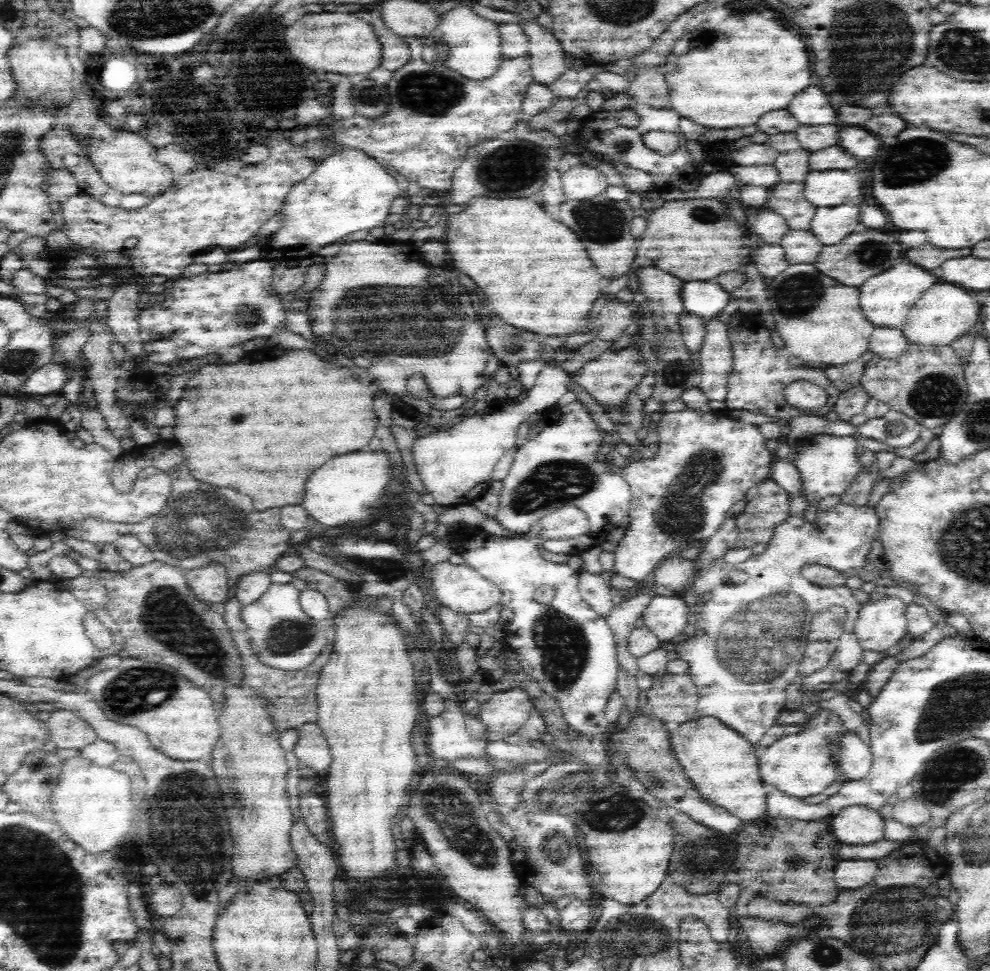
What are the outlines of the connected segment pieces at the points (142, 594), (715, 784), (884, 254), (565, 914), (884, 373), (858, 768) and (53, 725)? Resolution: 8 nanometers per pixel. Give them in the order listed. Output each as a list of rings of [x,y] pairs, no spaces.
[[[152,561],[142,566],[132,567],[123,573],[102,569],[96,573],[97,579],[107,590],[108,602],[105,609],[112,615],[124,639],[123,649],[132,658],[163,663],[180,670],[190,682],[208,690],[214,702],[224,702],[224,686],[228,682],[242,684],[242,664],[237,646],[224,620],[223,605],[209,605],[192,593],[186,582],[185,572],[177,566],[165,562]]]
[[[697,717],[669,734],[676,759],[702,796],[739,818],[742,825],[752,824],[766,815],[767,792],[758,774],[755,746],[748,744],[744,736],[716,717]]]
[[[866,230],[862,234],[850,234],[848,238],[844,238],[844,242],[836,246],[824,246],[818,255],[816,268],[846,286],[860,286],[870,276],[876,276],[888,270],[890,266],[894,266],[900,256],[902,256],[902,248],[892,236],[882,234],[878,230]]]
[[[562,898],[555,905],[560,915],[561,929],[568,932],[584,932],[590,926],[592,904],[590,901]]]
[[[908,343],[904,354],[885,359],[876,355],[861,372],[860,385],[873,399],[888,405],[889,410],[906,415],[922,427],[937,432],[963,411],[968,396],[964,365],[955,350],[948,346],[924,346]]]
[[[849,731],[848,734],[844,734],[843,738],[840,738],[837,762],[839,768],[842,768],[842,772],[846,774],[845,780],[856,781],[868,776],[873,763],[873,754],[858,734]]]
[[[56,709],[45,716],[45,721],[57,749],[74,748],[79,751],[99,739],[92,726],[72,711]]]

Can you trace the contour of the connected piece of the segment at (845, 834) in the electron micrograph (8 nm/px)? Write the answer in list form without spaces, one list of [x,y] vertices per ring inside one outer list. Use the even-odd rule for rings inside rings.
[[[848,806],[827,821],[834,838],[842,844],[856,846],[884,839],[885,819],[868,806]]]

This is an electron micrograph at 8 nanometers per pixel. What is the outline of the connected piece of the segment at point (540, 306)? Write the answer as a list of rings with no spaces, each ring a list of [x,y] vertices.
[[[534,197],[472,198],[466,207],[448,209],[449,215],[443,215],[448,223],[443,240],[449,263],[470,276],[484,290],[490,310],[498,314],[504,324],[542,337],[559,336],[564,339],[574,332],[578,333],[578,328],[586,323],[605,280],[588,258],[581,238],[564,223],[552,220],[536,202]]]

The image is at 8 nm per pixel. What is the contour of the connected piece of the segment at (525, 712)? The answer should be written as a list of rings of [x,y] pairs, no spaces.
[[[523,688],[494,693],[474,712],[485,728],[487,739],[505,741],[526,724],[532,710],[532,700]]]

